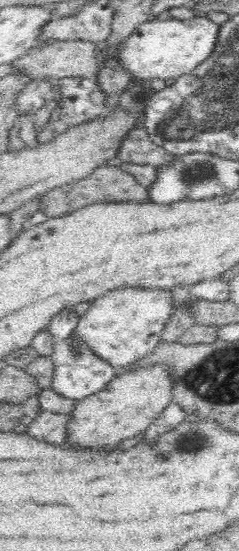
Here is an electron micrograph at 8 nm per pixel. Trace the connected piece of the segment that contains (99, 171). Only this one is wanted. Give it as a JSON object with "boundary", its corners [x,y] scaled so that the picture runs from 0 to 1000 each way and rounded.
{"boundary":[[[456,296],[402,305],[402,309],[393,309],[385,316],[368,316],[360,323],[305,328],[297,334],[285,334],[285,338],[268,338],[268,343],[218,343],[159,358],[163,381],[205,397],[293,388],[293,385],[318,379],[351,377],[406,367],[619,367],[628,350],[619,350],[619,341],[582,334],[552,316],[510,307],[490,296]]]}

